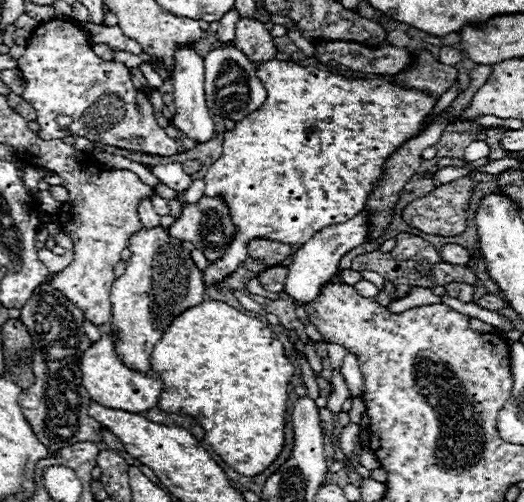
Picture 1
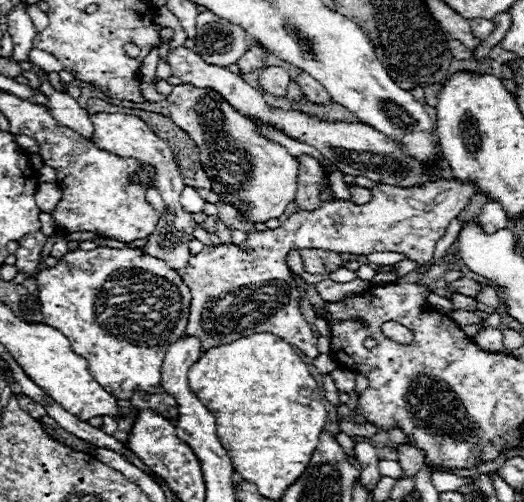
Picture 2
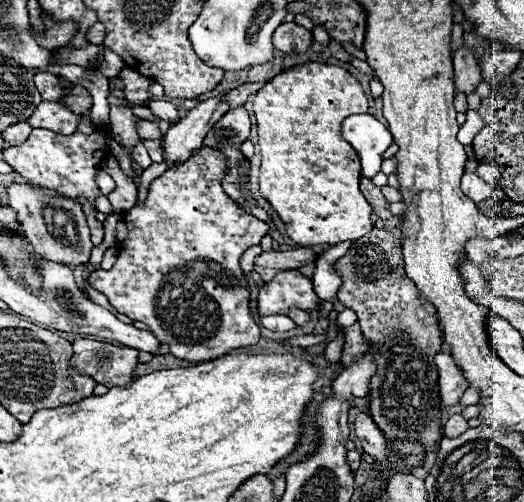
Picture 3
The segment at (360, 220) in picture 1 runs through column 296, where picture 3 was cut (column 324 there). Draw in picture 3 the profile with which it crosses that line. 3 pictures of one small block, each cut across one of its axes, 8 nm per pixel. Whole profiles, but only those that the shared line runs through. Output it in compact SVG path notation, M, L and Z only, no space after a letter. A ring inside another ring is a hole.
M340 242L340 244L334 244L334 246L330 246L330 248L326 248L324 252L318 254L316 270L314 270L312 280L314 280L314 290L316 290L320 300L336 302L336 294L342 286L342 280L336 274L334 264L336 264L338 258L342 258L348 252L350 244L352 242Z

